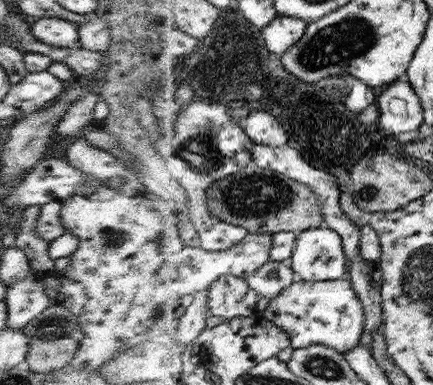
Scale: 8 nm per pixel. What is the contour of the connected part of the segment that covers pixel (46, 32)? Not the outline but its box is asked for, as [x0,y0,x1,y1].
[30,17,79,48]

